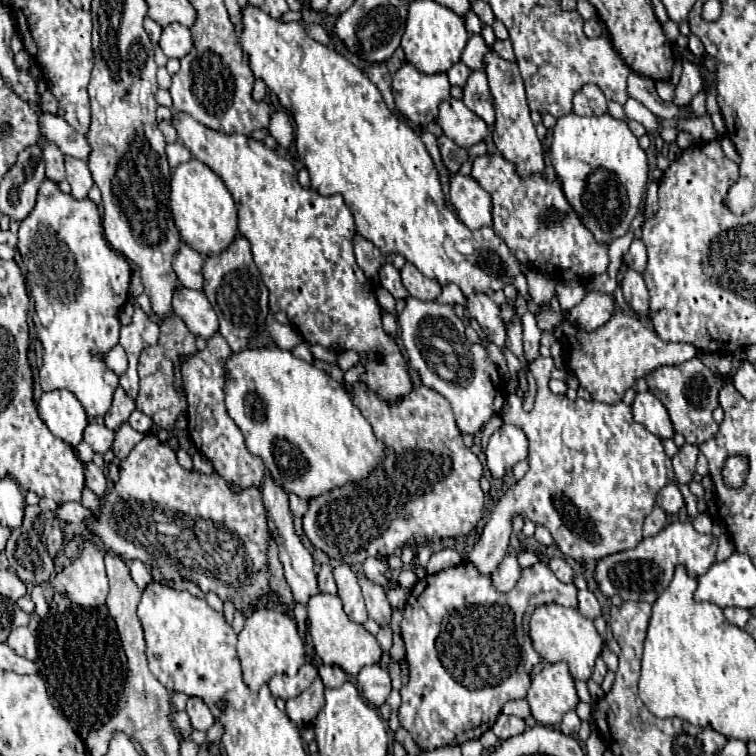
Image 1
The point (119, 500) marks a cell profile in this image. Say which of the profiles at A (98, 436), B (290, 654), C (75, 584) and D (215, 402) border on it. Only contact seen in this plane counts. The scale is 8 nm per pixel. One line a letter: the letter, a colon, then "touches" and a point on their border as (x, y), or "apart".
A: apart
B: touches (254, 608)
C: touches (98, 540)
D: touches (222, 478)

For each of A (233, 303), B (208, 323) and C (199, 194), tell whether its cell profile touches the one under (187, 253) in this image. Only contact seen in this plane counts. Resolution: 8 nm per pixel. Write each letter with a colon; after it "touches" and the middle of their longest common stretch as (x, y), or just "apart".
A: touches (202, 273)
B: touches (190, 288)
C: touches (193, 249)

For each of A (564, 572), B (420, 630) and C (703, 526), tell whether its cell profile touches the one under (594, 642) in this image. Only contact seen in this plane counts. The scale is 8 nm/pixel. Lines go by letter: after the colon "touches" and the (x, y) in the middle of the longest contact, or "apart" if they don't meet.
A: apart
B: touches (531, 616)
C: apart

